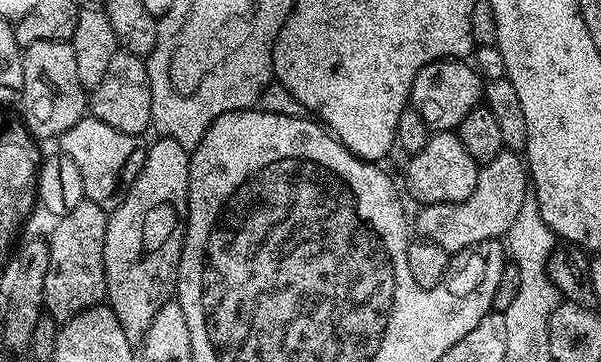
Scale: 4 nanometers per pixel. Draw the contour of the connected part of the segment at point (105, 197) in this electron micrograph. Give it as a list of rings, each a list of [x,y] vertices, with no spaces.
[[[84,115],[77,123],[73,123],[73,127],[69,127],[69,131],[60,135],[57,149],[73,159],[73,163],[77,163],[77,171],[81,171],[84,198],[97,203],[97,207],[110,211],[124,201],[127,192],[143,170],[149,148],[148,142],[143,140],[142,136],[117,131],[117,127],[101,123],[101,119]]]

